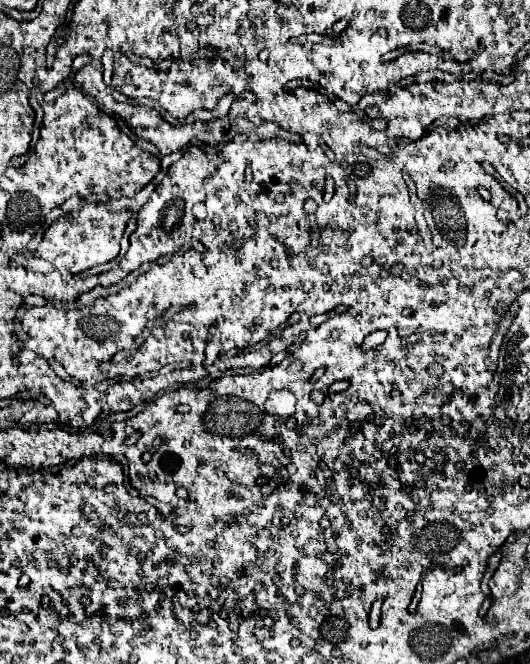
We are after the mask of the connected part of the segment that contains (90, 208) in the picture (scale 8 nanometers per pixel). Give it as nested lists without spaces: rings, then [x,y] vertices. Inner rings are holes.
[[[87,202],[79,212],[71,212],[55,220],[45,232],[41,244],[32,242],[22,251],[27,258],[35,257],[49,260],[63,274],[79,274],[97,264],[105,264],[117,258],[119,242],[125,232],[125,226],[131,218],[131,210],[109,210],[105,204]],[[35,252],[35,254],[34,254]]]

